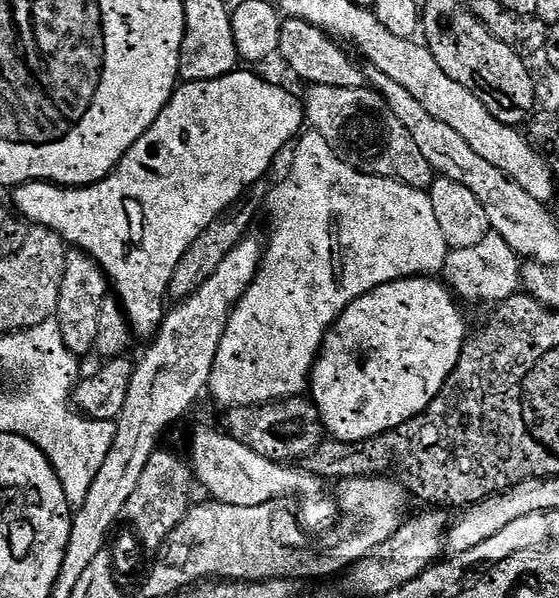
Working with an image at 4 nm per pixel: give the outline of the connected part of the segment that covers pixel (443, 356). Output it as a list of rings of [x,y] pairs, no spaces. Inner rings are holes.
[[[431,276],[423,277],[403,277],[397,281],[391,281],[385,285],[374,287],[366,295],[354,299],[342,311],[342,315],[336,320],[328,334],[324,336],[324,344],[320,347],[320,355],[316,359],[315,365],[312,366],[312,376],[310,378],[310,400],[318,407],[320,418],[324,424],[325,430],[335,440],[338,441],[365,441],[371,437],[377,437],[379,433],[385,433],[391,429],[399,429],[413,417],[423,413],[432,400],[440,394],[442,387],[448,382],[448,376],[456,370],[456,365],[460,361],[460,353],[464,350],[466,332],[464,333],[464,317],[460,314],[460,309],[456,306],[457,298],[453,290],[444,283],[443,280],[433,279]]]

